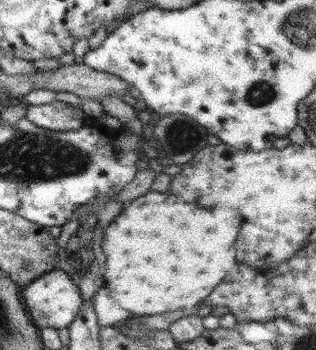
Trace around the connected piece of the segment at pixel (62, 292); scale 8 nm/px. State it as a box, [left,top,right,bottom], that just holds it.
[20,269,83,330]

